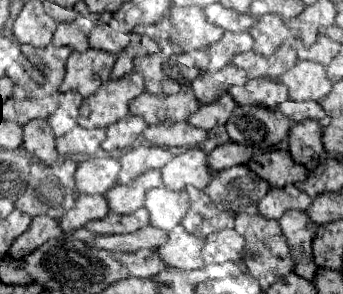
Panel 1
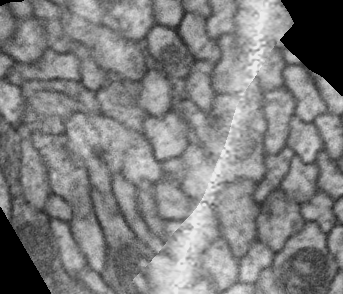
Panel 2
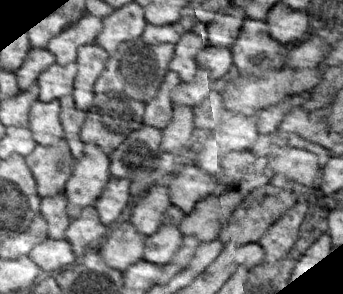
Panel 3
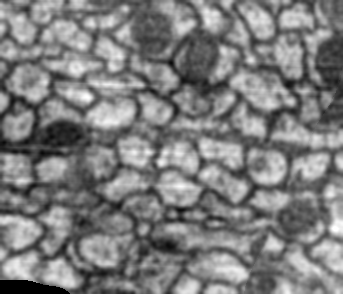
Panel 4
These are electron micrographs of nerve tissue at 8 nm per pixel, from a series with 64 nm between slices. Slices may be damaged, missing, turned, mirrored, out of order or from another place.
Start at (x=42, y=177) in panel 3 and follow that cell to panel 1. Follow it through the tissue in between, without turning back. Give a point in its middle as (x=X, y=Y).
(x=86, y=72)

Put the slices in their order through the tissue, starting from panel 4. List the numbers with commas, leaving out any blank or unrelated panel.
4, 3, 2, 1

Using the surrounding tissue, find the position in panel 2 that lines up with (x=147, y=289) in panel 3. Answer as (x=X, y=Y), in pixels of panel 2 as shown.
(x=144, y=278)

